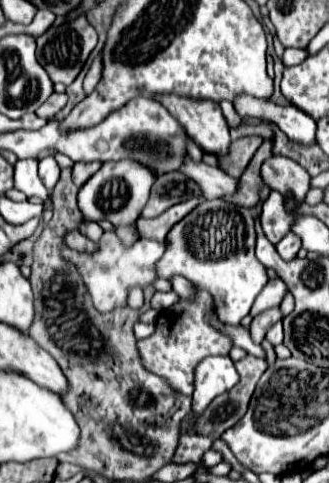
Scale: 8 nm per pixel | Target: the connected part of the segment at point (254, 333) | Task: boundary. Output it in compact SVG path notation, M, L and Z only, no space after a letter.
M271 307L271 309L259 313L257 317L253 317L251 327L249 327L251 339L253 339L255 343L261 343L263 337L265 337L265 333L267 333L267 329L269 329L271 325L275 325L277 321L281 321L281 319L283 319L283 313L281 313L279 307Z

